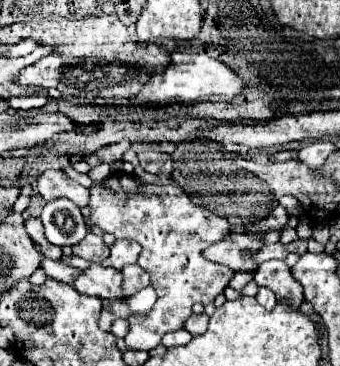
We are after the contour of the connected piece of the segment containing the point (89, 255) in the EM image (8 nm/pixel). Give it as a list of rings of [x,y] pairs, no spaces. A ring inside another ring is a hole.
[[[91,231],[79,245],[73,247],[73,255],[83,257],[87,261],[103,261],[107,257],[107,253],[109,253],[109,247],[105,245],[105,241]]]

